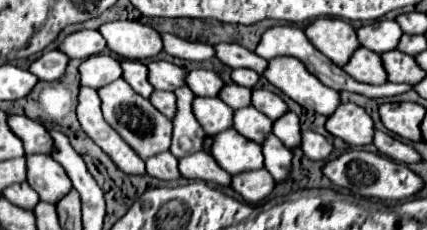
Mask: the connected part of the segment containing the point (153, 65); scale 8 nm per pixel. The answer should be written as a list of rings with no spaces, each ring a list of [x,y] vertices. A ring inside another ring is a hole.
[[[153,60],[147,64],[149,68],[149,82],[155,86],[155,90],[171,90],[185,86],[187,70],[183,66],[177,66],[173,62],[165,60]]]

